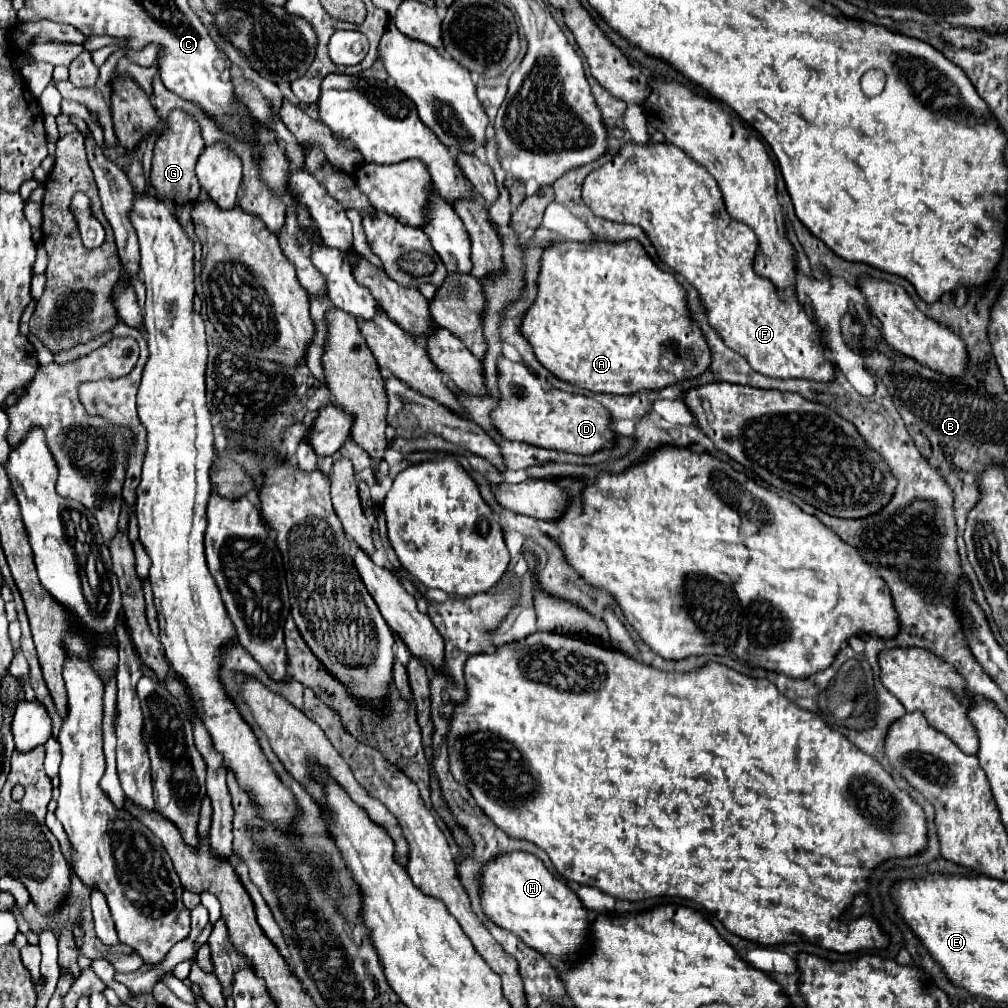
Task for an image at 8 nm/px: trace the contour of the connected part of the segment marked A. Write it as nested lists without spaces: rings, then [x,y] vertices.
[[[595,237],[589,243],[577,243],[577,241],[559,241],[543,249],[541,261],[539,261],[539,281],[537,281],[537,299],[527,309],[527,313],[521,319],[519,333],[527,339],[527,343],[533,347],[533,353],[537,361],[549,369],[553,375],[557,375],[563,381],[575,383],[583,389],[595,391],[595,393],[639,393],[641,389],[663,389],[671,383],[677,383],[685,377],[697,377],[703,373],[711,363],[711,353],[705,343],[705,337],[701,329],[689,319],[685,309],[685,289],[675,281],[675,277],[667,271],[661,271],[653,259],[647,255],[645,247],[637,239],[627,241],[603,241],[601,237]]]

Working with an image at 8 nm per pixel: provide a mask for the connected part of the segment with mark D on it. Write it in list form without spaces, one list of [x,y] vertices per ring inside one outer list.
[[[507,357],[497,359],[497,371],[501,399],[491,411],[491,421],[505,439],[583,455],[611,447],[615,433],[609,429],[611,415],[603,405],[579,393],[567,393],[553,387],[545,391],[543,381],[537,375],[531,375],[525,365],[509,361]]]

